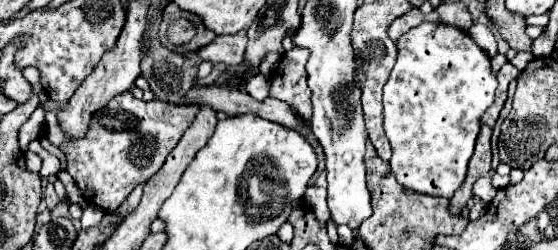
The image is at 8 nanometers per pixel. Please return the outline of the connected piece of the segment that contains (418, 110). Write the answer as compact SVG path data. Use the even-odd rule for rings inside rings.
M423 22L417 28L411 28L399 36L397 50L397 62L391 70L391 78L383 88L383 128L393 148L391 170L397 182L409 190L451 198L465 180L467 162L473 154L475 138L481 126L479 120L483 112L493 104L497 78L491 72L491 58L467 32L443 22Z

